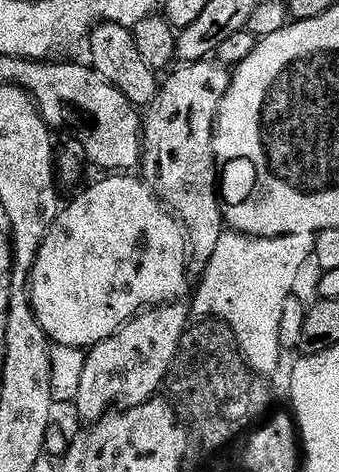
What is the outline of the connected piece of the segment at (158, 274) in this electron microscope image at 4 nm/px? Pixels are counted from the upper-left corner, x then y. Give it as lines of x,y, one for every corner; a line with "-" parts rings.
109,174
106,176
109,176
106,180
91,185
86,192
79,193
66,208
64,205
58,211
51,230
45,235
43,246
39,246
39,254
35,258
33,273
29,275
27,287
29,289
29,301
33,304
33,313
39,322
39,326
43,326
43,330
54,345
62,344
68,348
88,350
99,342
111,338
127,321
141,315
142,312
162,304
180,301
184,297
181,295
185,292
185,275
189,272
189,264
191,265
191,249
180,220
162,204
161,199
149,189
144,179
138,178
136,175
133,177
133,174

